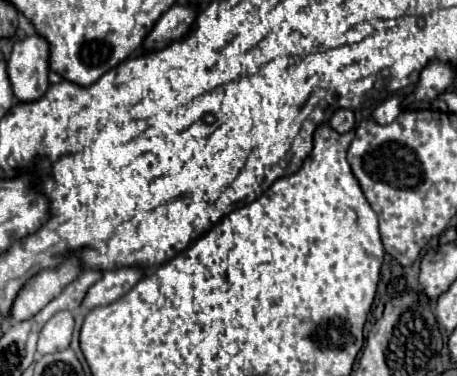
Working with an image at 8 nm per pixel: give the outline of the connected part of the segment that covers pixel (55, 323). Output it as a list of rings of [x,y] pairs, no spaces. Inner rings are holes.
[[[58,311],[42,327],[40,339],[38,339],[38,351],[42,355],[48,355],[48,353],[56,353],[56,351],[66,349],[70,345],[72,329],[74,329],[72,313],[70,311]]]

